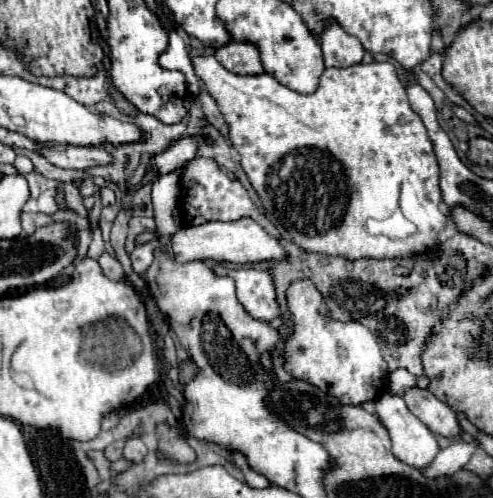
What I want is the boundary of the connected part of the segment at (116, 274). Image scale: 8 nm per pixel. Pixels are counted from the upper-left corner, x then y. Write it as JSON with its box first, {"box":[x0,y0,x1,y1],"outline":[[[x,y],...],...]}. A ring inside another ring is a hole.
{"box":[98,253,124,281],"outline":[[[102,253],[100,259],[98,259],[98,263],[100,263],[104,275],[110,277],[112,281],[120,281],[124,277],[124,269],[122,269],[120,261],[116,257],[112,257],[110,253]]]}

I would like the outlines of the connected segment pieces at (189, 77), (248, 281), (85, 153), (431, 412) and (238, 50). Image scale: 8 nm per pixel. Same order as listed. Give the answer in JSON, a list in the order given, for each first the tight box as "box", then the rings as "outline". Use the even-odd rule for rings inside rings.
[{"box":[160,31,200,93],"outline":[[[172,31],[168,35],[168,49],[160,55],[160,65],[164,69],[178,69],[186,75],[186,83],[188,83],[188,91],[190,93],[198,93],[200,87],[198,87],[198,79],[194,75],[194,67],[192,67],[192,61],[188,57],[188,49],[186,49],[186,43],[184,39]]]},{"box":[214,267,278,321],"outline":[[[216,267],[214,271],[235,279],[237,298],[254,319],[272,321],[278,317],[278,303],[270,273],[256,269],[226,271],[222,267]]]},{"box":[42,147,114,171],"outline":[[[46,147],[42,149],[42,155],[64,169],[80,169],[80,171],[88,171],[90,167],[98,167],[98,165],[106,165],[112,163],[114,157],[106,147]]]},{"box":[404,387,460,437],"outline":[[[412,387],[404,395],[408,409],[428,427],[432,433],[442,437],[456,437],[460,433],[460,425],[456,421],[456,413],[436,399],[428,389]]]},{"box":[214,41,264,75],"outline":[[[234,41],[216,49],[214,57],[218,59],[218,63],[222,63],[222,67],[226,67],[230,73],[236,73],[236,75],[264,73],[260,51],[256,49],[256,45],[246,41]]]}]

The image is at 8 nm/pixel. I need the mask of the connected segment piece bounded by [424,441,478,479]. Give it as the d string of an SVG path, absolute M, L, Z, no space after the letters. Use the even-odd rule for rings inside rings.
M456 441L454 445L442 449L436 459L424 469L424 475L428 479L438 479L440 475L446 477L446 475L452 475L452 473L458 473L472 457L472 453L476 451L476 443L460 443Z

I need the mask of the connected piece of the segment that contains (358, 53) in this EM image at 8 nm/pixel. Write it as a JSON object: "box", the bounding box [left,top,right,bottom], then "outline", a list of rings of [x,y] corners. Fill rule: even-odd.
{"box":[320,23,364,67],"outline":[[[332,23],[320,39],[326,67],[352,67],[362,63],[364,47],[352,35],[348,35],[340,25]]]}

